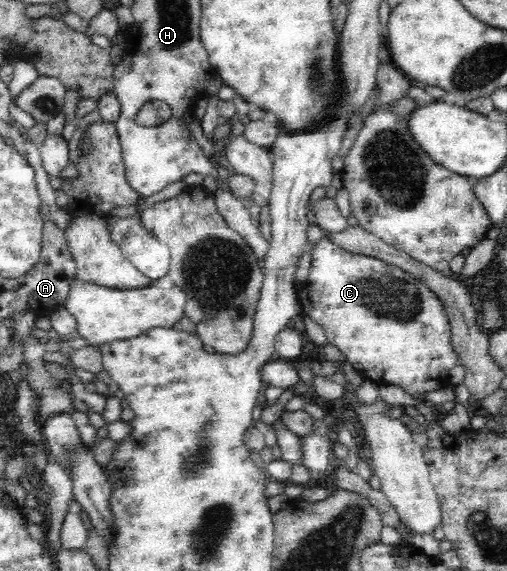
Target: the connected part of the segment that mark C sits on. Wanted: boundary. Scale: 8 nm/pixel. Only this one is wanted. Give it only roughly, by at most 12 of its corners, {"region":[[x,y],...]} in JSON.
{"region":[[329,238],[297,292],[358,373],[422,402],[459,364],[424,282]]}

